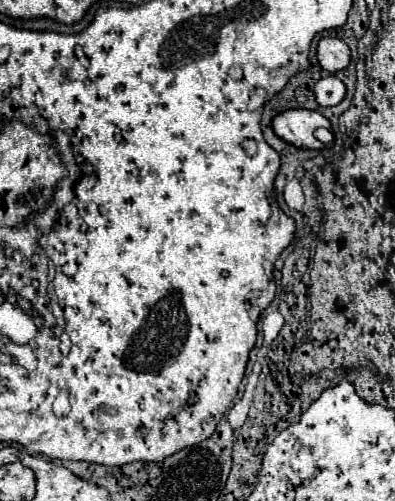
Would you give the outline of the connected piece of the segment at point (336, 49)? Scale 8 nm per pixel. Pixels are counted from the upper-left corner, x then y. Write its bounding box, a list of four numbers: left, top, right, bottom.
[318,39,350,73]

